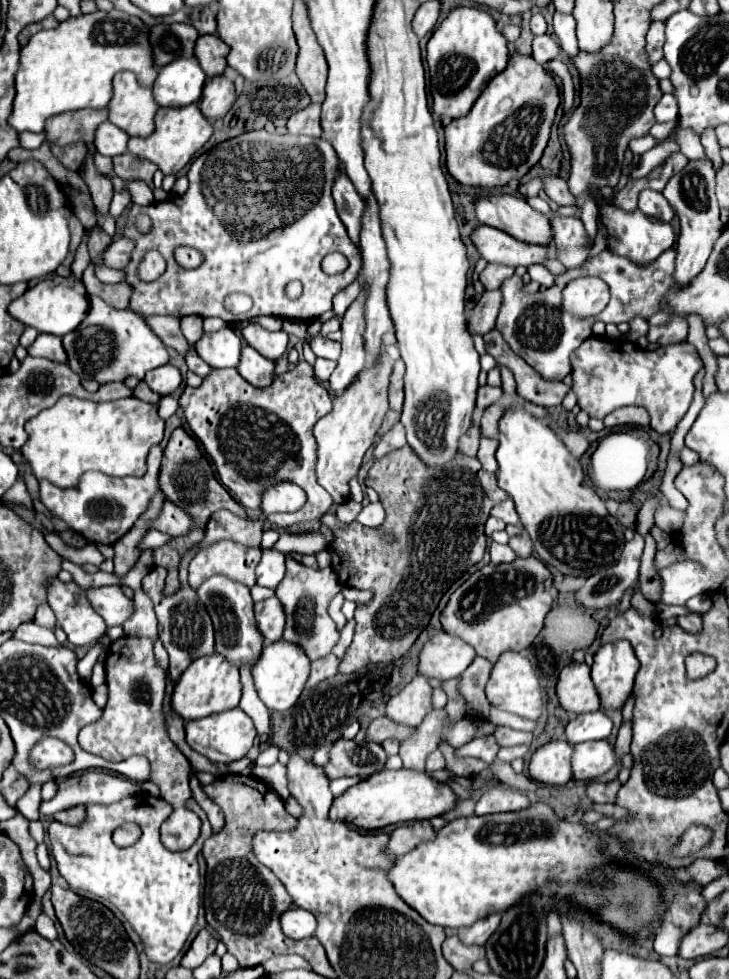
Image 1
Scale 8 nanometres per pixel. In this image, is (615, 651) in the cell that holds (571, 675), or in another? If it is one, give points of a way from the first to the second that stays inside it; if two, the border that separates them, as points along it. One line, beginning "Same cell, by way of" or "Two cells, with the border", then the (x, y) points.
Two cells, with the border (591, 667), (591, 677), (594, 681), (596, 690), (599, 692), (601, 698), (601, 709)

